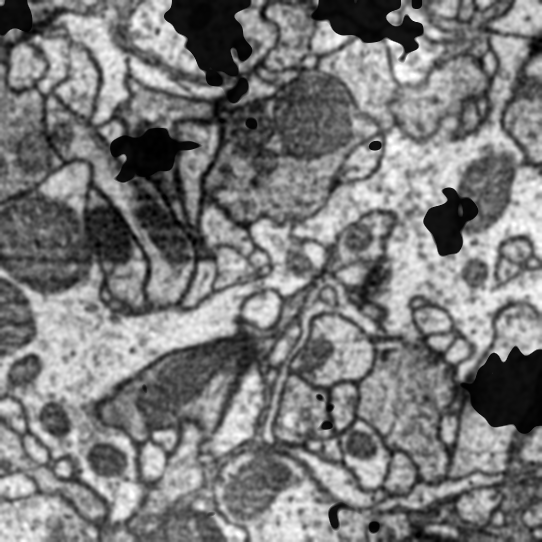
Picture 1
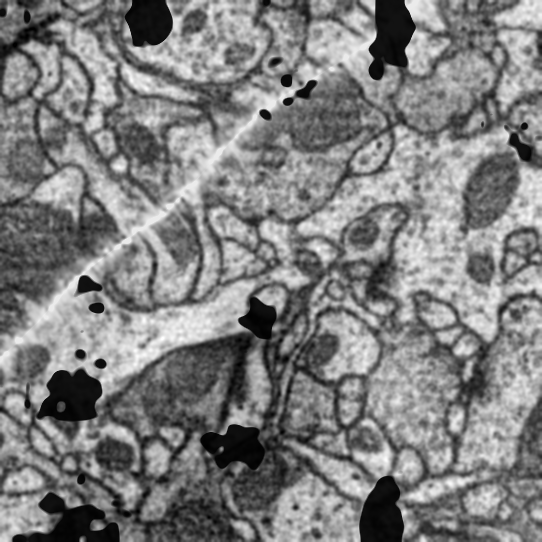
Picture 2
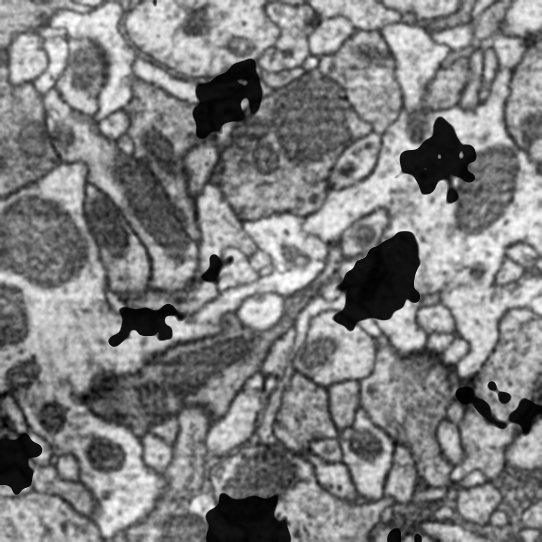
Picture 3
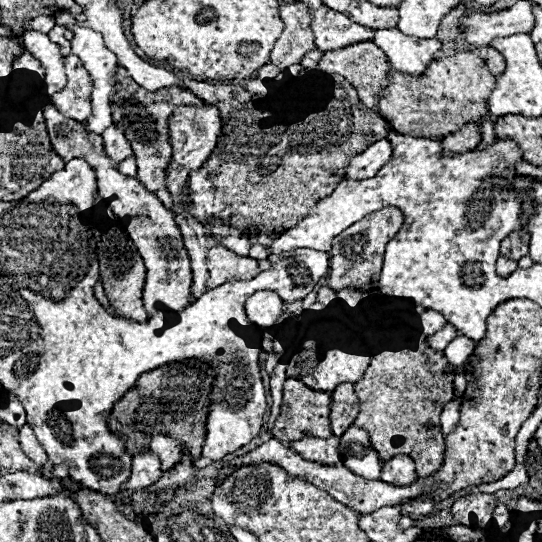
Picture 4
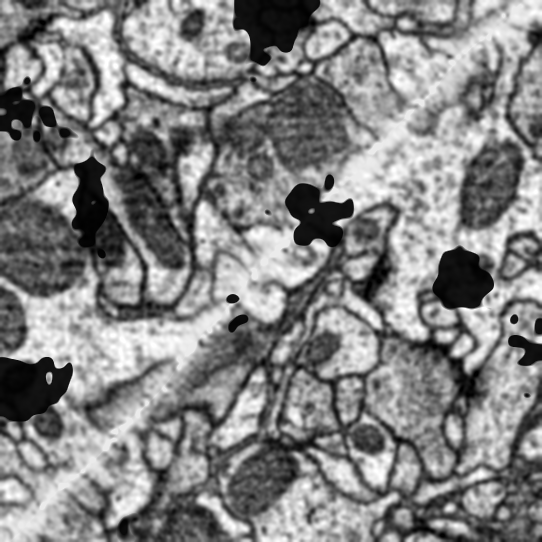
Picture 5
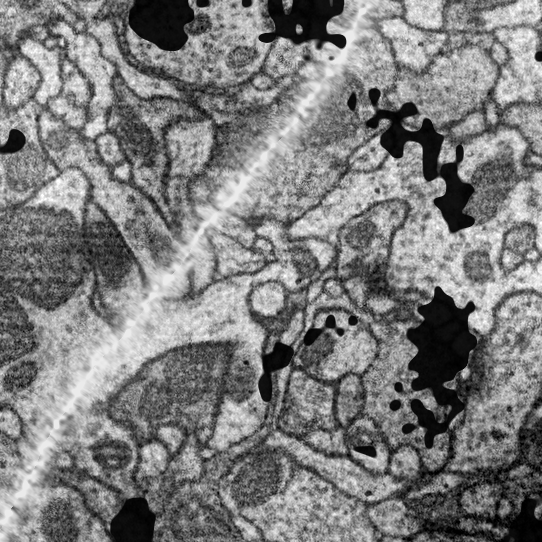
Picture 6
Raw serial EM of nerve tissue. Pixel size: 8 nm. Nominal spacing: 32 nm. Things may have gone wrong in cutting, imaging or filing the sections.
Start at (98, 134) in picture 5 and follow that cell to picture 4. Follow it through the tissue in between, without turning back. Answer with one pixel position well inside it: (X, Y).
(117, 148)

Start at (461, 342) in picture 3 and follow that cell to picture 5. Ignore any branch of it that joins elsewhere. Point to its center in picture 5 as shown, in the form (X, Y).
(465, 345)

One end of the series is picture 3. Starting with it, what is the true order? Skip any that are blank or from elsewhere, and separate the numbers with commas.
3, 5, 1, 2, 6, 4

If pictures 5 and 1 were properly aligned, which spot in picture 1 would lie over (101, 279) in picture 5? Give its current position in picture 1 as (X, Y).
(106, 274)

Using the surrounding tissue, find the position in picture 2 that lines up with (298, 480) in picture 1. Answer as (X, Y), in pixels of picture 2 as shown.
(305, 474)

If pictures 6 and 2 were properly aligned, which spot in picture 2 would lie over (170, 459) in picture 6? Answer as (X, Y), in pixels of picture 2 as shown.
(172, 461)

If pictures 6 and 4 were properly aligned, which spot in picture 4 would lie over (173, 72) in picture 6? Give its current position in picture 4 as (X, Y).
(178, 64)

